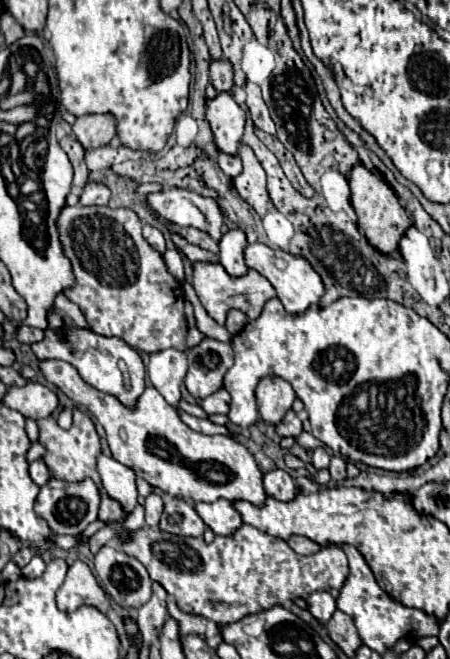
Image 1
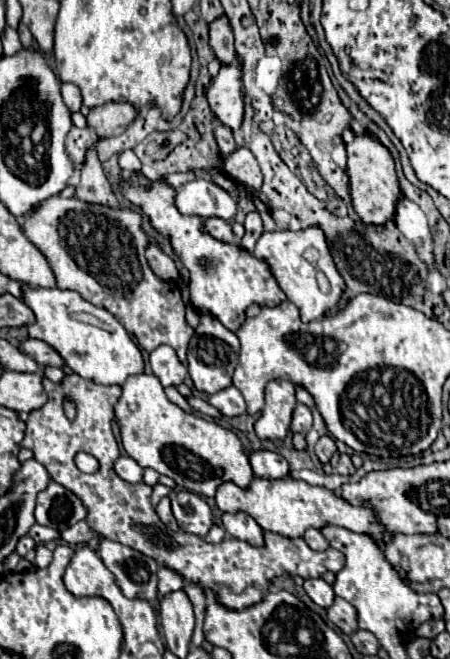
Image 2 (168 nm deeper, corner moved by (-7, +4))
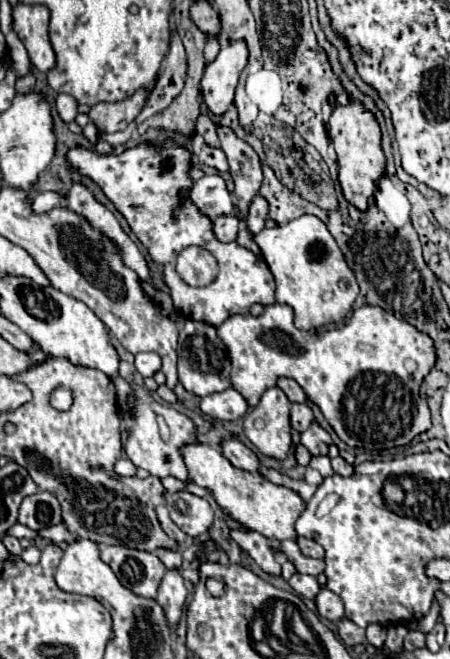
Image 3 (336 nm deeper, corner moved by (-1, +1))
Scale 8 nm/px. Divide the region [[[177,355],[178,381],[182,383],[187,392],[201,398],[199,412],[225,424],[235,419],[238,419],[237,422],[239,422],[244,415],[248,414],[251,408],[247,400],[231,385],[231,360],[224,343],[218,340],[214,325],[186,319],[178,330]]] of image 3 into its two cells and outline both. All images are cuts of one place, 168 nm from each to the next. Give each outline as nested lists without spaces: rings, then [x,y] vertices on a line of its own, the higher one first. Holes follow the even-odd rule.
[[[186,319],[178,330],[177,355],[178,381],[182,383],[187,392],[203,398],[211,393],[218,393],[232,387],[230,380],[231,360],[224,343],[218,340],[214,325]]]
[[[228,387],[225,391],[211,393],[200,400],[200,411],[204,415],[209,415],[213,420],[218,420],[229,424],[228,421],[241,421],[244,415],[251,410],[247,400],[236,391],[234,387]]]

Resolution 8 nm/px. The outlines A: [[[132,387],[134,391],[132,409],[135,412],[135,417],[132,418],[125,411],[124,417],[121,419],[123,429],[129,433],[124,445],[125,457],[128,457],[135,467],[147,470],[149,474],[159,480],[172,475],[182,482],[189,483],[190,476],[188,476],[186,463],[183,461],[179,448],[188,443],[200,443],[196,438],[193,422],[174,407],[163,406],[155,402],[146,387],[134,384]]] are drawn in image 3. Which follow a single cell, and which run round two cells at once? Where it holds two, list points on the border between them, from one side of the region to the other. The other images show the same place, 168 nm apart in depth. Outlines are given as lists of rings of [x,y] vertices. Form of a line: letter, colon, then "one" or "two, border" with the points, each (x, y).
A: one

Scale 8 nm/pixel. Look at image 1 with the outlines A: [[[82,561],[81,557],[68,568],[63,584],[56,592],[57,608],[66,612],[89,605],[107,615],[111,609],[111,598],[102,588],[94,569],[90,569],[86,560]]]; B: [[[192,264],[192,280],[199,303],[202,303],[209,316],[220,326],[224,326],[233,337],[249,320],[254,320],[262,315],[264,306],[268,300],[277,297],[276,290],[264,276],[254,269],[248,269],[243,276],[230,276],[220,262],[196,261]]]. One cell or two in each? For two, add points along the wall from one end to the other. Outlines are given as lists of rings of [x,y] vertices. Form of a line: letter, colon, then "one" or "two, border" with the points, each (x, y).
A: one
B: two, border (249, 319), (239, 309), (233, 307), (225, 316), (224, 326)

